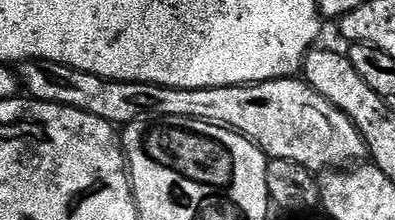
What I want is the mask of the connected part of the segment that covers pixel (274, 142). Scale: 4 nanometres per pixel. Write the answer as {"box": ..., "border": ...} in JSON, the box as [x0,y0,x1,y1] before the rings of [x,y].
{"box":[16,61,367,171],"border":[[[23,61],[16,72],[21,88],[33,100],[76,107],[76,111],[88,111],[88,115],[96,115],[96,119],[104,119],[115,127],[164,119],[203,121],[248,138],[267,158],[288,159],[311,171],[350,167],[367,156],[366,144],[357,127],[302,79],[281,77],[255,85],[181,89],[135,81],[109,81],[51,61]]]}

